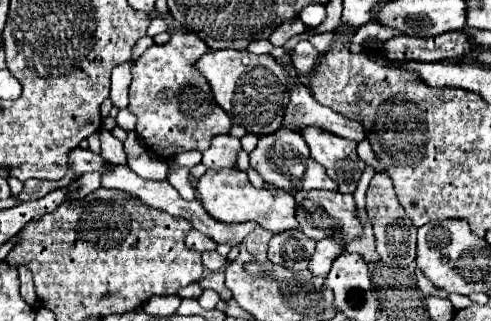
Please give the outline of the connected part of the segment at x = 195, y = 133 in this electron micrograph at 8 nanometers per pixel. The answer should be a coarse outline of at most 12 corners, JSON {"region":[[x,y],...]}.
{"region":[[196,34],[132,68],[128,110],[160,158],[204,152],[232,126],[192,68]]}

